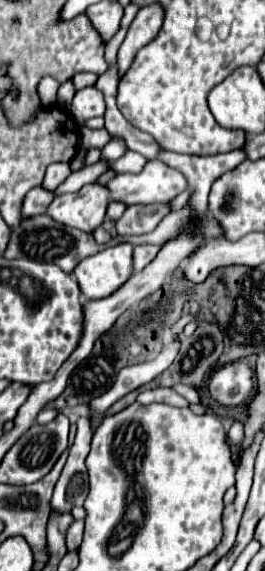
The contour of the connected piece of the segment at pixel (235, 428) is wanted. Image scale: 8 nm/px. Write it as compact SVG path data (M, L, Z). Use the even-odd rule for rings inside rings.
M233 422L231 430L229 430L229 440L231 440L231 444L235 446L235 450L237 450L239 454L243 452L243 438L245 438L243 424L241 424L241 422Z

